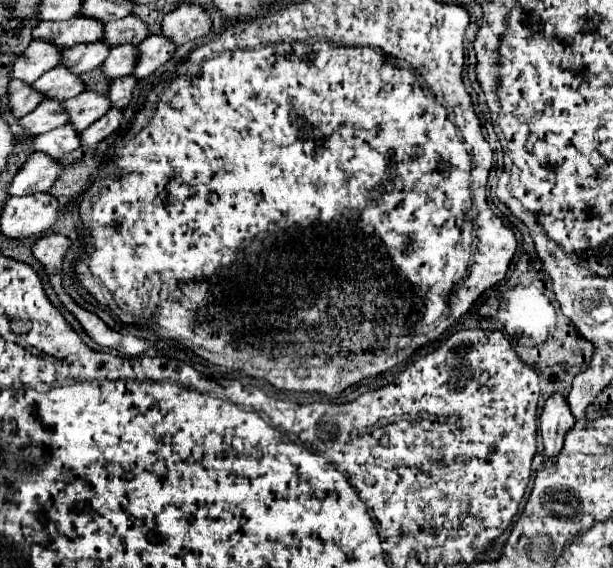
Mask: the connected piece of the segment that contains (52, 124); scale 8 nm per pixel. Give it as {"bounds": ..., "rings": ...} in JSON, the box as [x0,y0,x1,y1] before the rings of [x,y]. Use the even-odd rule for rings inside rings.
{"bounds":[20,101,68,137],"rings":[[[42,101],[32,113],[28,113],[26,117],[20,119],[20,127],[26,131],[26,137],[36,137],[40,133],[46,133],[50,129],[56,129],[60,125],[64,125],[68,121],[66,113],[60,113],[60,101]]]}

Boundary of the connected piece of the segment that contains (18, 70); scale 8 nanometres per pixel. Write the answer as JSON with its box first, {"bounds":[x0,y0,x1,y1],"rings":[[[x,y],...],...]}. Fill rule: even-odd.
{"bounds":[10,41,60,85],"rings":[[[32,41],[24,53],[16,59],[10,69],[12,79],[20,79],[26,85],[32,85],[40,75],[50,71],[60,63],[60,53],[56,45],[44,45],[40,41]]]}

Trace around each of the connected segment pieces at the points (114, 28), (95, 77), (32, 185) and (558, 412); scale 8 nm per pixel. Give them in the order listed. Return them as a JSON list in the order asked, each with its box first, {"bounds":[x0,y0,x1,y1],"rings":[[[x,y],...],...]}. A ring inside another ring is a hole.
[{"bounds":[102,15,148,47],"rings":[[[128,15],[120,21],[110,21],[108,25],[104,25],[104,35],[102,35],[102,43],[116,47],[116,45],[124,45],[124,43],[132,43],[132,45],[140,45],[140,41],[144,41],[144,37],[148,35],[146,25],[134,17]]]},{"bounds":[80,69,110,93],"rings":[[[92,69],[88,73],[80,75],[80,81],[84,83],[86,91],[96,91],[96,93],[106,93],[110,81],[104,81],[104,77],[100,77],[100,69]]]},{"bounds":[8,153,64,197],"rings":[[[32,153],[10,181],[8,197],[22,197],[48,191],[62,171],[64,167],[58,161],[44,157],[44,153]]]},{"bounds":[540,393,576,461],"rings":[[[556,393],[546,401],[544,411],[540,415],[540,433],[542,433],[542,441],[544,441],[544,449],[542,449],[544,461],[556,461],[558,453],[562,451],[564,435],[574,425],[574,421],[576,419],[572,417],[568,403],[562,395]]]}]

